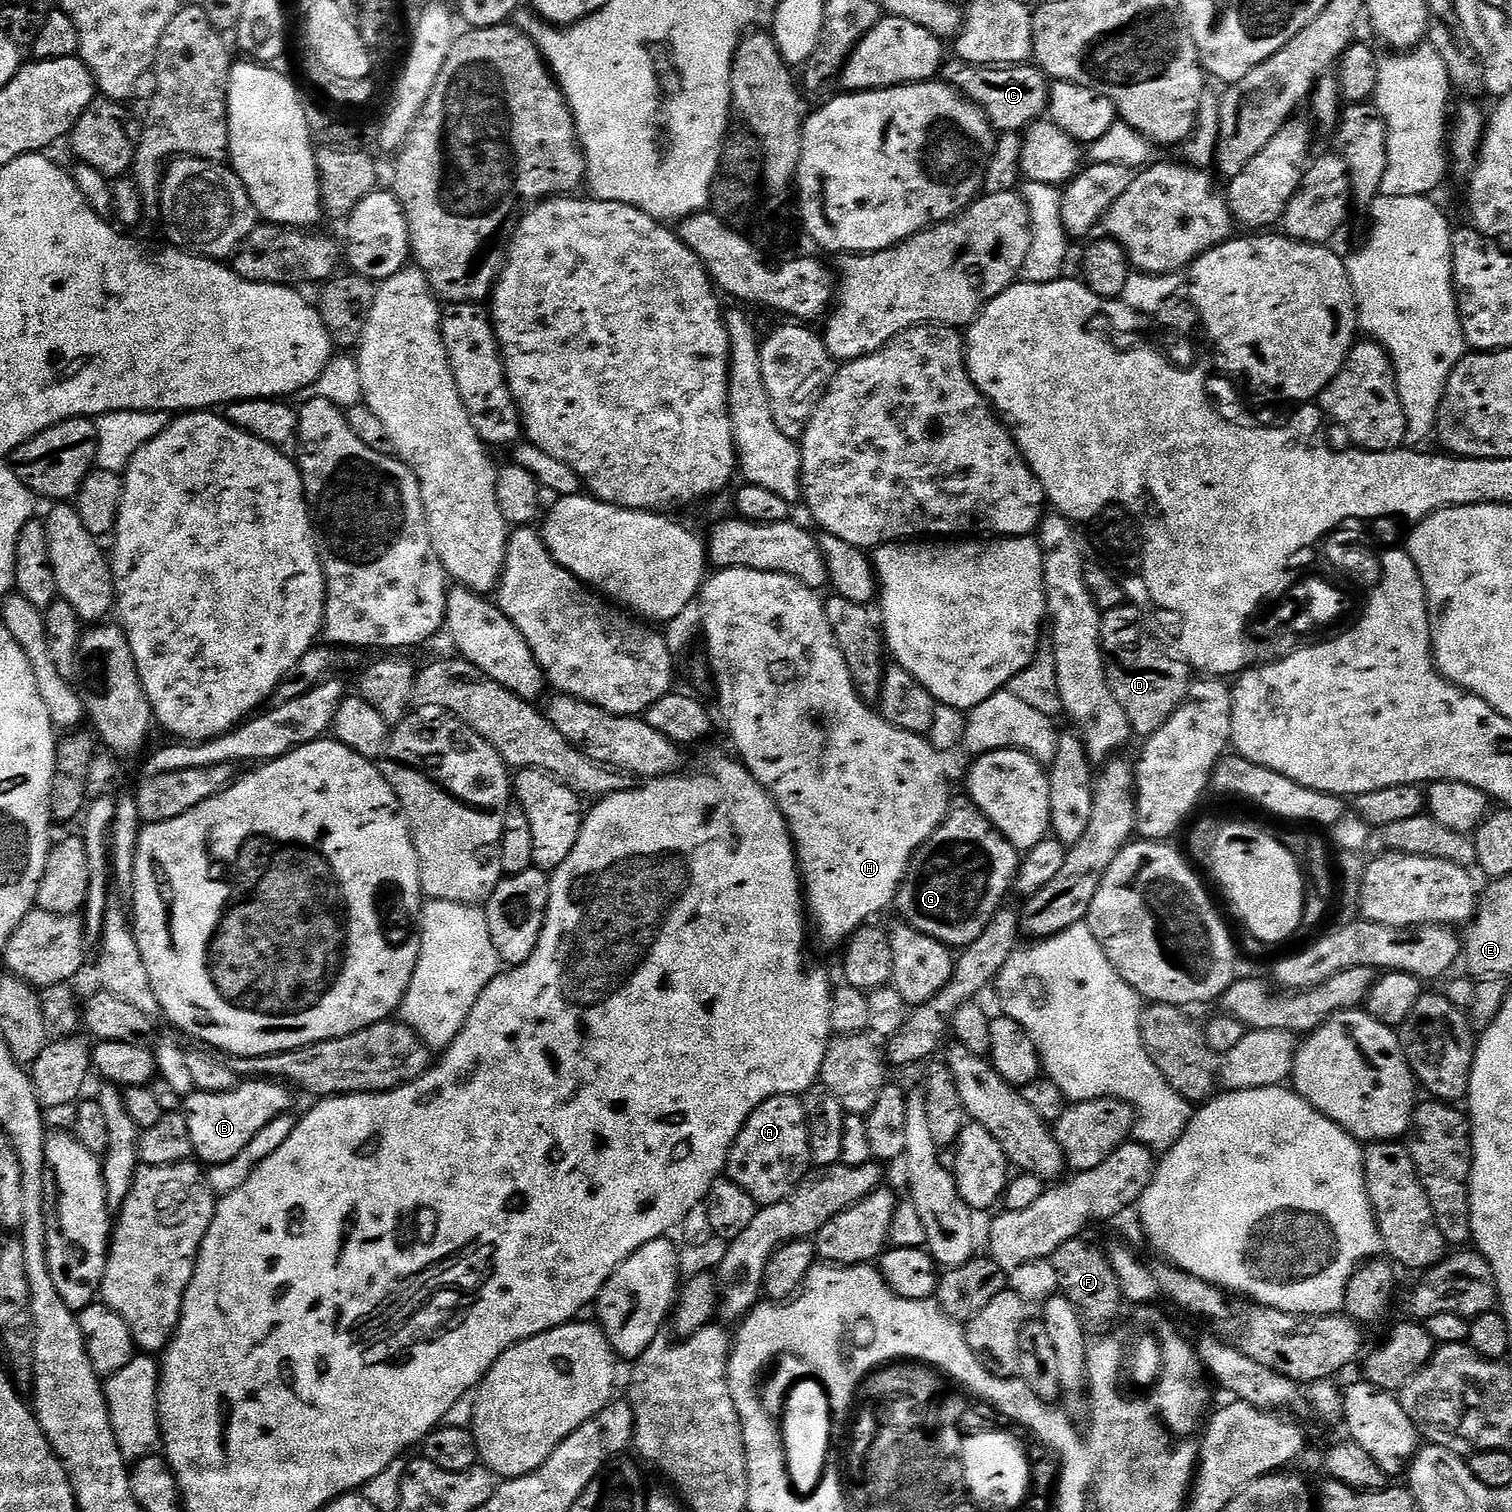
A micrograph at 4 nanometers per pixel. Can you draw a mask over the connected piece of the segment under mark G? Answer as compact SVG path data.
M964 794L949 803L946 818L928 839L926 848L912 855L908 872L896 893L894 904L897 909L900 907L899 919L953 950L962 950L974 942L982 930L986 930L990 918L994 918L994 914L1005 903L1004 895L1008 888L1010 892L1013 887L1021 857L1018 849L988 821L988 814L983 807Z

